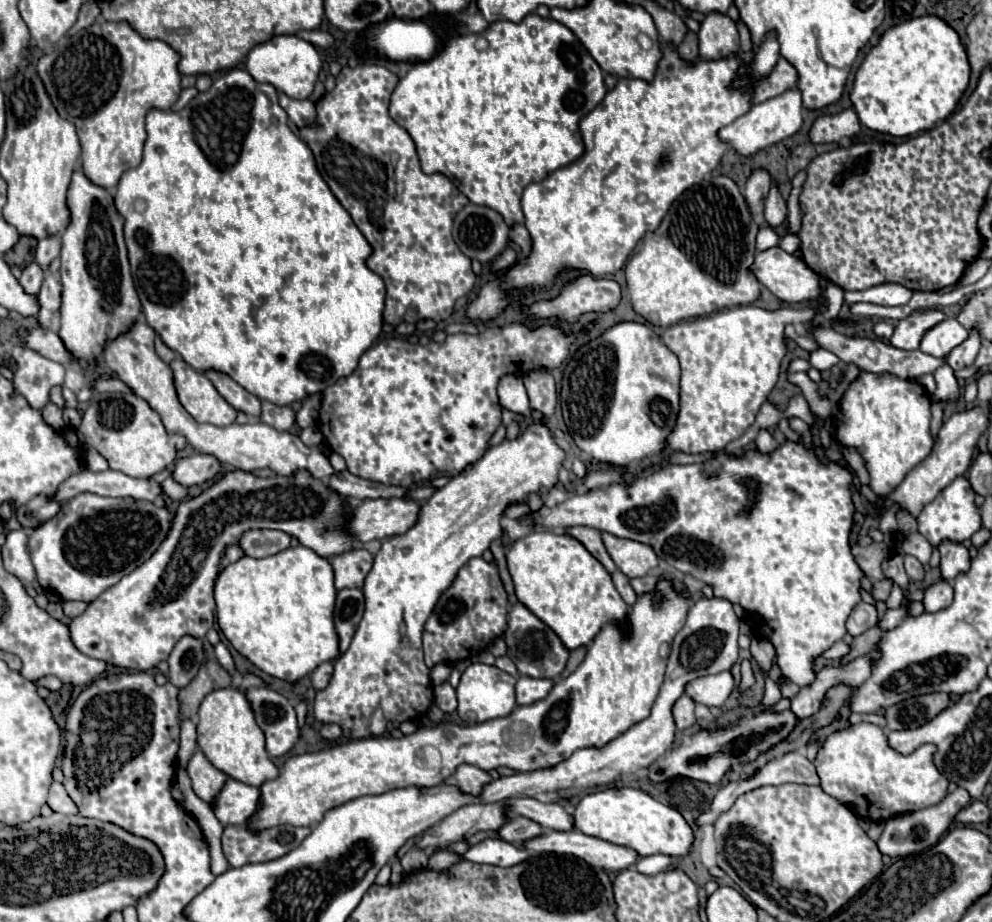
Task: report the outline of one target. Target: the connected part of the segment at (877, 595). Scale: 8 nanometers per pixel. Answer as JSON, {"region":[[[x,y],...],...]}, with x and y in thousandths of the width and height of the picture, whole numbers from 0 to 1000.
{"region":[[[891,626],[887,630],[881,630],[877,645],[881,648],[881,652],[893,652],[895,645],[897,645],[897,641],[899,641],[899,634],[901,634],[901,630],[895,628],[895,626]]]}

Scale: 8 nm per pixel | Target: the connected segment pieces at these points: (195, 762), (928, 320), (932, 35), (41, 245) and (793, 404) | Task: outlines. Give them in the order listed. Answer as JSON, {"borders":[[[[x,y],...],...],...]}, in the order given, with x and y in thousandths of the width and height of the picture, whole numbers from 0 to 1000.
{"borders":[[[[202,812],[196,815],[196,819],[190,825],[188,832],[192,845],[194,845],[194,856],[196,860],[206,867],[208,871],[216,871],[216,864],[222,860],[224,851],[228,849],[228,841],[224,836],[220,836]]],[[[925,337],[925,339],[919,339],[917,344],[909,346],[903,357],[901,357],[901,363],[897,366],[897,374],[901,374],[903,379],[925,379],[925,370],[931,366],[931,361],[946,352],[952,344],[952,339],[948,337]]],[[[931,16],[895,31],[863,77],[857,107],[871,138],[917,149],[940,140],[964,118],[978,88],[974,51],[968,38],[944,16]]],[[[46,257],[46,259],[38,261],[36,285],[44,292],[44,296],[48,296],[48,290],[52,285],[52,281],[56,281],[58,277],[60,277],[60,261],[58,261],[58,257]]],[[[804,428],[804,431],[800,431],[800,433],[796,435],[796,439],[794,439],[794,444],[792,444],[792,452],[806,452],[806,454],[813,457],[817,463],[823,459],[821,452],[819,452],[819,448],[817,448],[817,444],[815,444],[815,437],[813,437],[813,433],[810,433],[808,428]]]]}

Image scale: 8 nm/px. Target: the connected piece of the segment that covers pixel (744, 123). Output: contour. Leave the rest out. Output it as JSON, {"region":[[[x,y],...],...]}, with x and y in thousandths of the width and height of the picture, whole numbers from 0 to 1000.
{"region":[[[794,97],[792,101],[774,107],[770,112],[764,112],[756,116],[754,123],[744,127],[738,136],[728,138],[724,142],[726,153],[734,155],[744,168],[758,168],[764,162],[770,162],[778,155],[784,155],[796,146],[800,146],[808,138],[808,103],[804,97]]]}

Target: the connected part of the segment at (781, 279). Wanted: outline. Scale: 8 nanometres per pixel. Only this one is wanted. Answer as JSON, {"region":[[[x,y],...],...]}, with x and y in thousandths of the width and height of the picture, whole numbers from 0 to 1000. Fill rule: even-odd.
{"region":[[[776,268],[770,272],[764,272],[760,277],[760,285],[756,287],[756,294],[762,298],[762,303],[774,311],[786,326],[792,329],[808,329],[808,326],[821,326],[829,320],[829,313],[833,305],[825,300],[810,283],[800,281],[800,277],[792,274],[788,268]]]}

